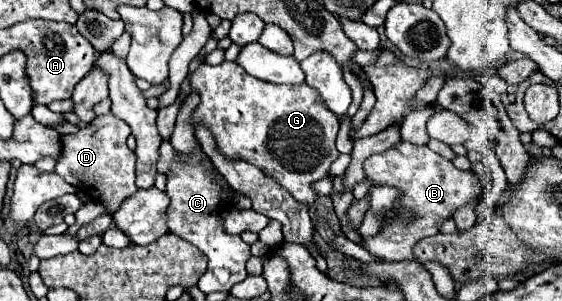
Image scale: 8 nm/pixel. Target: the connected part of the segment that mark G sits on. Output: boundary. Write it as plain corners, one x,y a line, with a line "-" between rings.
223,61
217,67
211,67
207,63
201,63
193,73
187,77
189,81
189,95
199,95
199,105
191,113
193,129
205,127
211,131
215,139
217,151
229,159
229,161
249,161
251,165
257,165
267,177
273,177
281,187
285,187
295,201
303,201
305,205
313,205
319,197
315,193
313,183
323,179
329,173
331,163
339,157
339,151
335,147
337,131
339,131
339,119
329,109
325,109
325,103
321,97
311,89
309,85
275,85
261,79
251,77
241,69
241,65

